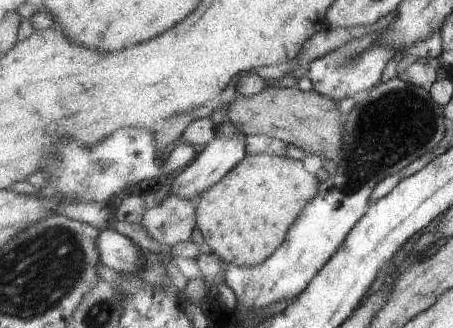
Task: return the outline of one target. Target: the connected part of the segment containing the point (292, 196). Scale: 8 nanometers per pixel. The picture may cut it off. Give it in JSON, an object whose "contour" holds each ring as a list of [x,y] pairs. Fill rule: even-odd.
{"contour":[[[265,153],[247,155],[225,175],[225,178],[221,178],[197,199],[197,227],[204,236],[204,247],[233,265],[253,268],[263,264],[280,249],[299,214],[319,194],[319,186],[319,180],[305,170],[301,160]]]}

